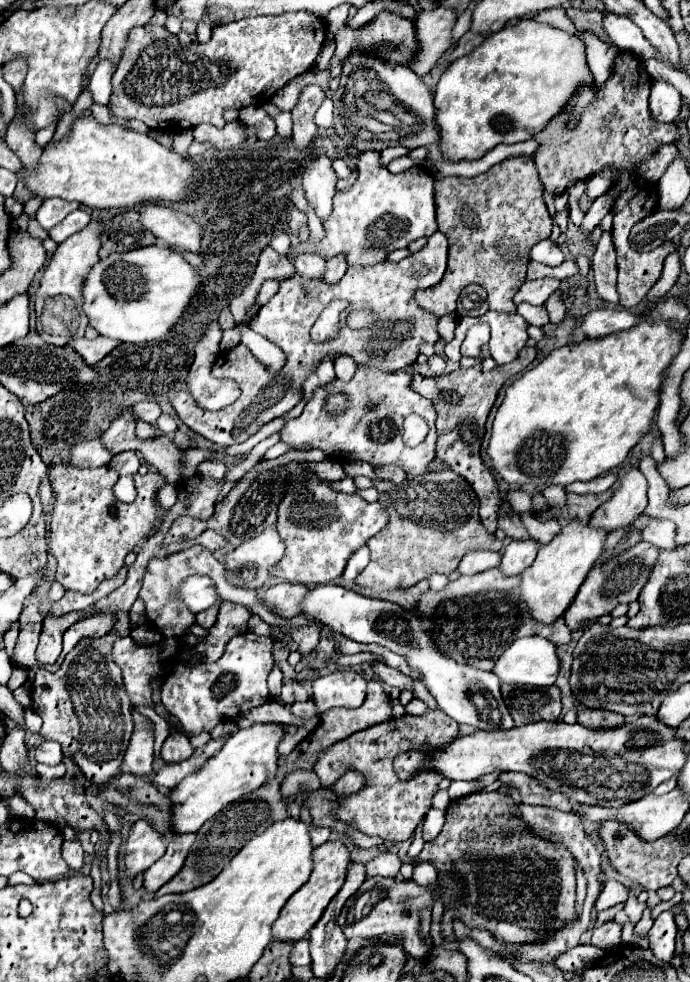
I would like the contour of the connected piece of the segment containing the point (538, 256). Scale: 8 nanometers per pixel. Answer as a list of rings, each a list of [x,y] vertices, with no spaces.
[[[542,240],[530,250],[530,260],[548,264],[548,266],[558,266],[564,260],[562,250],[552,242],[552,240]]]

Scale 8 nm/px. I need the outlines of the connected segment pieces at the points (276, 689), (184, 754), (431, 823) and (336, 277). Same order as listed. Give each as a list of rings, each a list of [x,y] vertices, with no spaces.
[[[274,666],[272,672],[270,672],[270,676],[268,676],[268,688],[270,688],[270,694],[272,694],[274,698],[280,696],[280,688],[282,688],[282,670],[280,670],[278,666]]]
[[[172,734],[172,736],[166,738],[160,756],[162,756],[164,762],[170,764],[170,762],[186,760],[188,756],[192,756],[192,752],[194,752],[194,748],[192,748],[192,744],[188,742],[188,738],[184,734]]]
[[[432,808],[424,820],[424,826],[422,826],[422,838],[424,842],[432,842],[440,830],[442,830],[442,824],[444,824],[444,810],[436,810]]]
[[[336,256],[336,258],[332,258],[332,260],[328,260],[326,262],[326,272],[324,272],[324,282],[328,282],[328,284],[336,284],[336,282],[340,282],[340,278],[344,276],[344,272],[346,272],[346,260],[344,260],[344,256]]]

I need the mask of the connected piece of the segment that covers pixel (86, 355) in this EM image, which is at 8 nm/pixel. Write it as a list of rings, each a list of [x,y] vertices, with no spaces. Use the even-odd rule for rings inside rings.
[[[98,336],[98,338],[94,338],[94,340],[78,338],[78,340],[70,340],[70,342],[68,342],[68,346],[74,348],[74,352],[78,352],[88,366],[100,362],[100,360],[102,360],[110,350],[114,350],[118,344],[120,344],[118,340],[104,338],[104,336]]]

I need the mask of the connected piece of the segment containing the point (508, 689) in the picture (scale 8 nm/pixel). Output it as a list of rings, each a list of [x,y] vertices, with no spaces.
[[[502,682],[500,690],[516,726],[532,724],[540,720],[556,722],[560,716],[562,702],[560,702],[558,686],[530,688],[530,686],[516,686]]]

